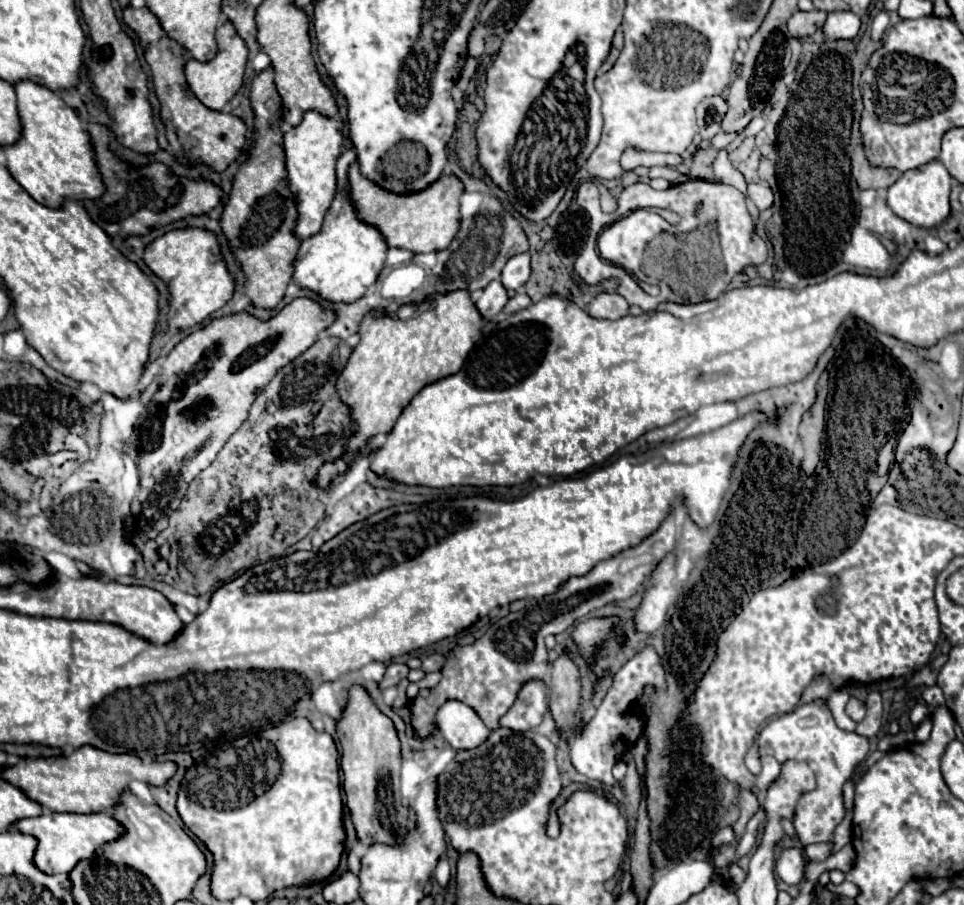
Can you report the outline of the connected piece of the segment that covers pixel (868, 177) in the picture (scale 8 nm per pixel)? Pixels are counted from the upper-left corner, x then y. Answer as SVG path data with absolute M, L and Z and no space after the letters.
M857 146L851 156L851 175L859 188L887 188L895 178L899 178L897 168L881 168L881 166L871 166L869 160L865 158L865 148Z

